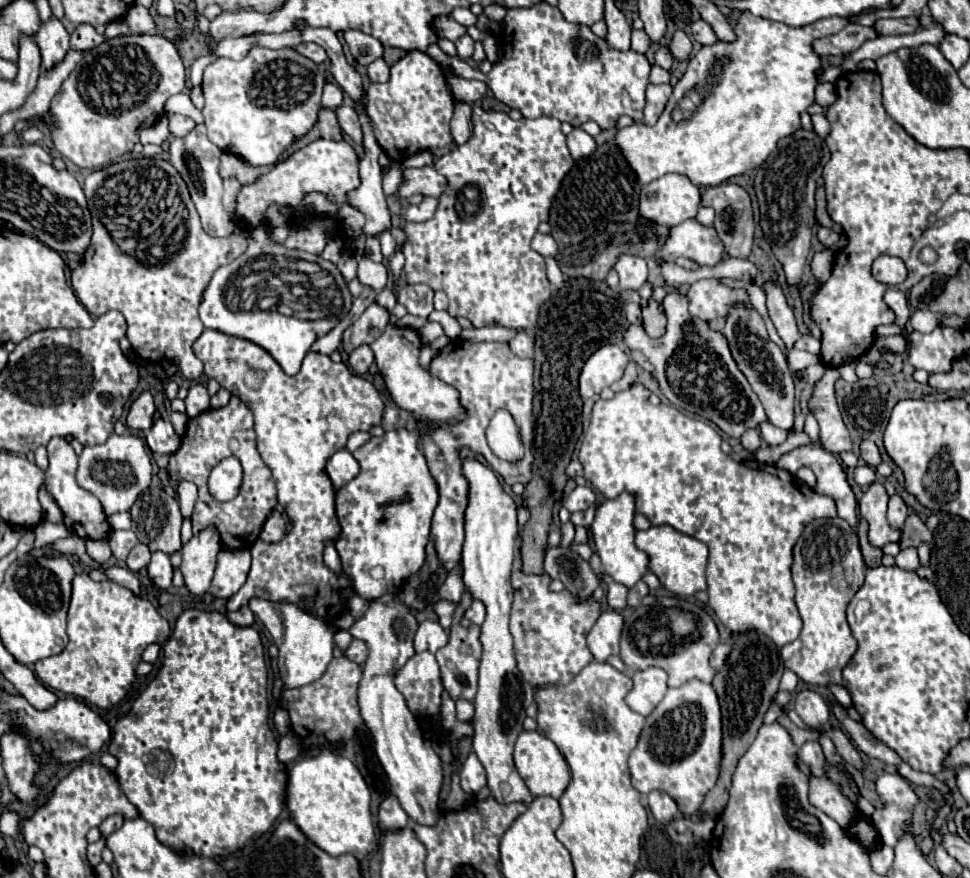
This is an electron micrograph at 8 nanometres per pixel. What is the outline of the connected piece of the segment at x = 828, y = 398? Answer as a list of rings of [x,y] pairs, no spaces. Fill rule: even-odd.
[[[827,372],[815,386],[811,408],[815,408],[817,422],[821,426],[821,444],[827,452],[839,454],[845,450],[851,450],[851,438],[843,424],[841,412],[835,402],[835,390],[833,384],[837,380],[837,372]]]

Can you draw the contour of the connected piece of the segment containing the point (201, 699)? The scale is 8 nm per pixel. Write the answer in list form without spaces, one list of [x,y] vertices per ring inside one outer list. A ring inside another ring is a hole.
[[[185,610],[175,624],[173,634],[169,636],[167,644],[163,646],[163,664],[155,678],[149,682],[149,686],[141,692],[141,696],[133,702],[127,716],[123,716],[115,728],[113,736],[109,740],[109,754],[117,758],[115,778],[119,782],[121,792],[127,796],[127,800],[137,806],[139,816],[145,818],[157,832],[159,842],[175,848],[175,850],[193,850],[193,854],[215,858],[215,856],[229,856],[237,850],[241,850],[253,842],[253,837],[267,832],[277,816],[281,814],[285,806],[285,788],[287,788],[287,768],[283,762],[277,760],[277,740],[269,726],[270,704],[267,699],[268,668],[266,656],[263,654],[259,632],[251,626],[235,626],[227,620],[227,616],[219,612],[203,612],[203,610]]]

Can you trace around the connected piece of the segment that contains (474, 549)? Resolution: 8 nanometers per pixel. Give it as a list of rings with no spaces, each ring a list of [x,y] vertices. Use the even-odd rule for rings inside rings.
[[[463,458],[461,472],[469,484],[469,502],[465,510],[465,544],[463,544],[463,584],[487,608],[487,618],[481,626],[483,658],[479,666],[479,690],[475,704],[475,736],[473,752],[487,772],[487,788],[499,804],[523,802],[531,804],[533,794],[521,780],[513,764],[513,746],[523,732],[525,710],[533,702],[531,684],[523,682],[517,670],[513,638],[509,632],[509,610],[513,602],[511,568],[515,546],[519,542],[517,506],[503,490],[495,472],[475,458]]]

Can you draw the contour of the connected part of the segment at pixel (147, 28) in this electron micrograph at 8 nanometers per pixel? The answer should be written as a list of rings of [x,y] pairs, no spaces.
[[[141,4],[131,6],[125,20],[127,20],[131,32],[155,32],[155,22],[149,16],[149,10]]]

